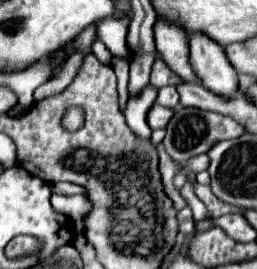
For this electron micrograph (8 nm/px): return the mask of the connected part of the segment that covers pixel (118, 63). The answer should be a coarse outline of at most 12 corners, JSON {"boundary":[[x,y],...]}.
{"boundary":[[121,58],[111,60],[119,80],[119,110],[127,106],[129,64]]}

